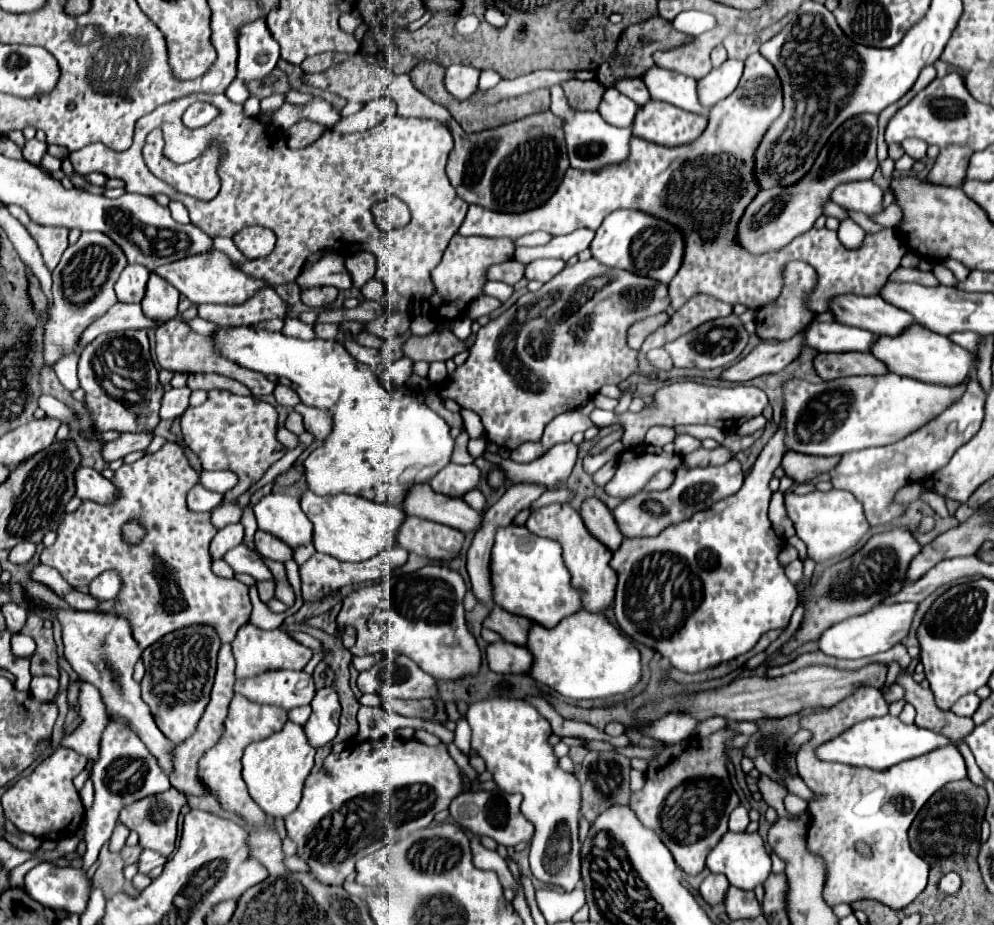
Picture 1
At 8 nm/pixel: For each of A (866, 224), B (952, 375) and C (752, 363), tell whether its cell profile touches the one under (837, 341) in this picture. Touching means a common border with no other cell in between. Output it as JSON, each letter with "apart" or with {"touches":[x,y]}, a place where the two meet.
{"A":"apart","B":{"touches":[875,344]},"C":{"touches":[804,337]}}

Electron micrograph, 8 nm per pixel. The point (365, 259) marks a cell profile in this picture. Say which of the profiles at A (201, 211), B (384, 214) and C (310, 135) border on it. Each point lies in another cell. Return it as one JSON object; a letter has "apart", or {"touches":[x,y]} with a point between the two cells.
{"A":{"touches":[376,263]},"B":"apart","C":"apart"}

